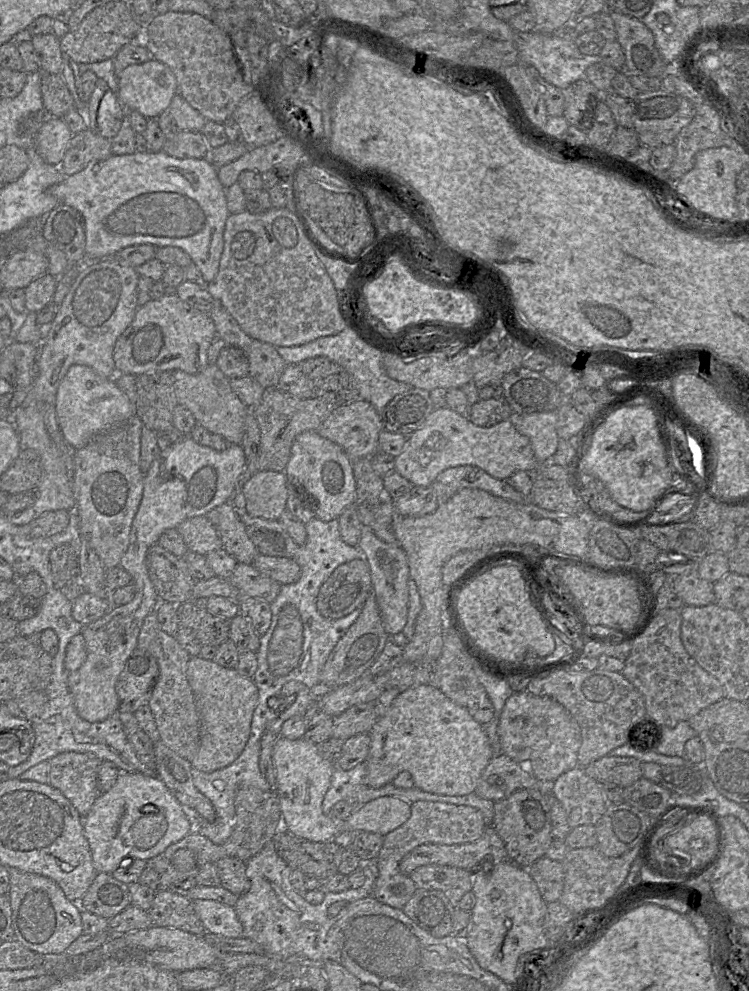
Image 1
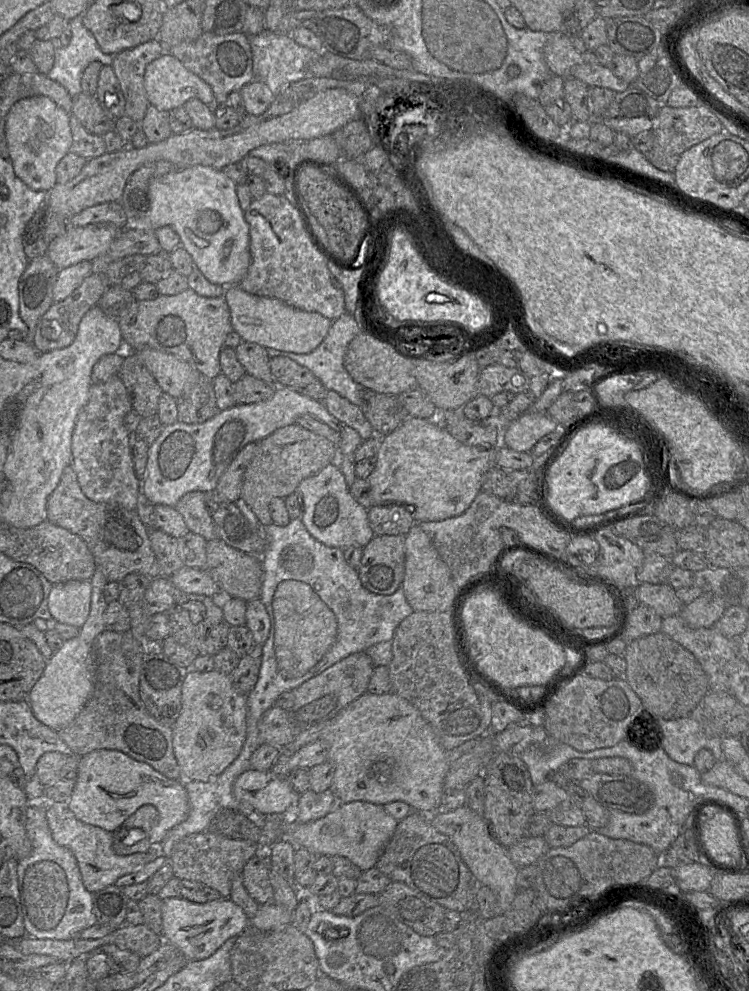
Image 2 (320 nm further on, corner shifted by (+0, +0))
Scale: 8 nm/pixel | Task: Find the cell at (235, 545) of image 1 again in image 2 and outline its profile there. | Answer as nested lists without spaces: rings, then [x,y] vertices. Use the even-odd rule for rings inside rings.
[[[188,492],[174,507],[182,515],[190,532],[202,536],[207,541],[219,539],[204,492]]]

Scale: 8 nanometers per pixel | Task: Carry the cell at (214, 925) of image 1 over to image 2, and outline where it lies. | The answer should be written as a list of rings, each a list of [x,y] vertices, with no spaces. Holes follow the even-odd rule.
[[[229,898],[195,903],[186,899],[162,900],[162,937],[174,945],[188,961],[204,960],[231,937],[239,936],[249,926],[245,912]]]

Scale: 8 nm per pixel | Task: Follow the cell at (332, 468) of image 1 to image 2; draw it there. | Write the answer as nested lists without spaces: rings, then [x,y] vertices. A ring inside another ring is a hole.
[[[330,463],[316,474],[303,479],[296,492],[301,497],[301,520],[316,540],[328,547],[364,547],[375,536],[367,517],[368,509],[350,494],[345,478],[337,465]]]

